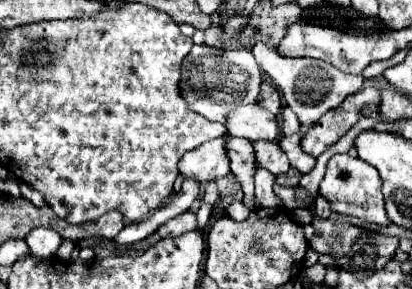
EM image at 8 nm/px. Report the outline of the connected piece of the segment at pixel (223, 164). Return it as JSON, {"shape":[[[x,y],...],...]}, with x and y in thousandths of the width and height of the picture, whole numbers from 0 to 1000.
{"shape":[[[541,467],[532,481],[502,488],[483,502],[478,516],[464,516],[444,536],[434,564],[434,592],[444,612],[468,612],[488,633],[517,626],[522,612],[551,606],[556,585],[556,536],[551,536],[551,488],[556,467]]]}

